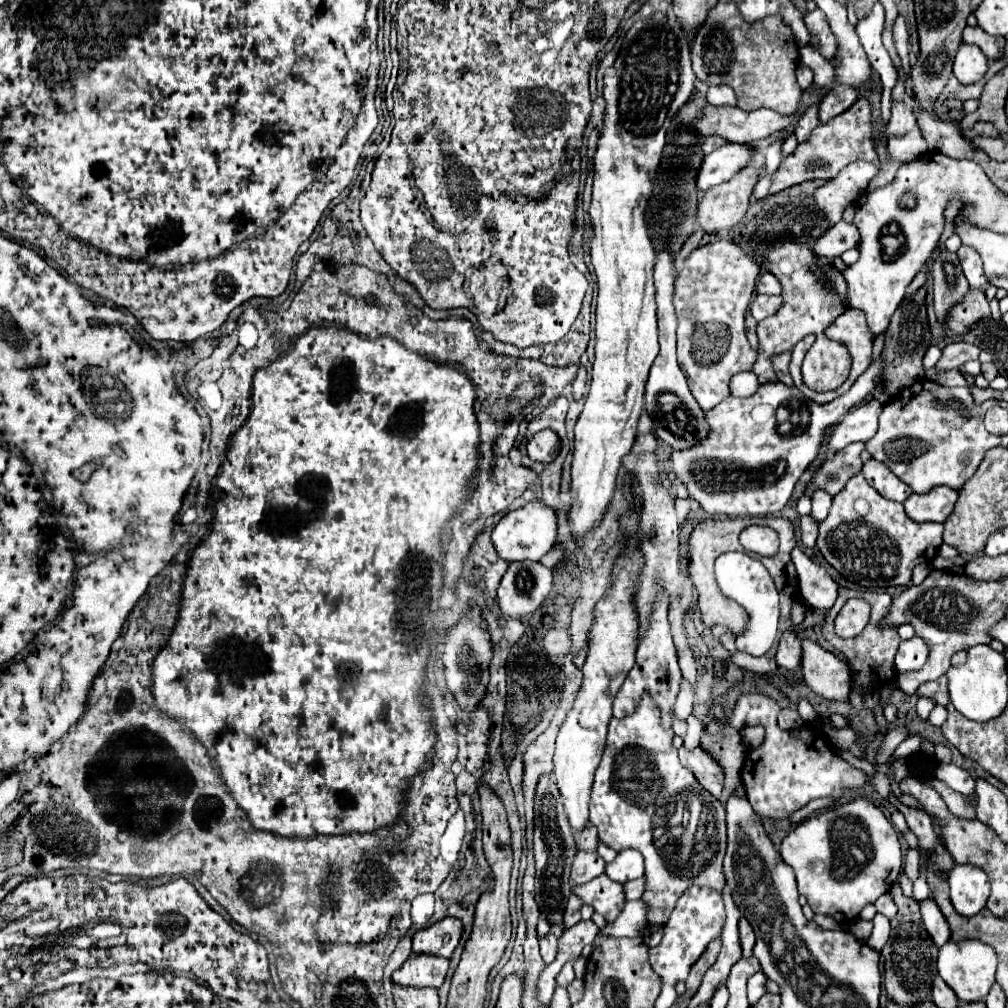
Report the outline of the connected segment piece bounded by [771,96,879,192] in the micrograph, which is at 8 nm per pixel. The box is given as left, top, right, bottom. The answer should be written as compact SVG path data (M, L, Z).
M859 96L857 104L853 104L853 108L841 112L841 116L835 116L827 124L819 124L811 132L809 140L799 144L795 148L795 152L781 162L779 170L775 172L771 192L781 192L781 190L801 184L805 180L815 180L815 178L831 180L833 176L839 174L841 168L845 168L847 164L851 164L855 160L865 160L865 162L879 166L879 156L875 152L873 134L871 134L871 110L867 110L865 106L867 106L865 98Z

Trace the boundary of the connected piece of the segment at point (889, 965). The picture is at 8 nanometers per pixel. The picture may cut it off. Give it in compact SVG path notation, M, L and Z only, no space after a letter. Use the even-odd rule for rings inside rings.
M895 886L891 888L891 896L895 900L899 912L891 920L891 936L881 950L881 956L885 958L883 986L887 992L887 998L897 1002L899 1006L923 1004L925 1000L931 1000L933 976L937 976L939 948L933 944L929 932L925 932L925 926L923 926L921 914L919 914L919 902L913 898L905 898L901 894L901 888L895 888Z

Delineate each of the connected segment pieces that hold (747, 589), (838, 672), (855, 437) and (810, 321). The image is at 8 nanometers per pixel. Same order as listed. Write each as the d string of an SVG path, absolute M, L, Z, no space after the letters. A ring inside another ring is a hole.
M725 552L715 560L715 578L721 592L741 604L749 614L749 624L743 636L735 640L739 652L747 652L754 657L760 657L773 646L775 632L777 632L777 618L779 618L779 596L773 584L773 578L765 570L765 566L747 556L745 552Z
M803 640L801 674L805 684L827 700L849 702L849 668L811 640Z
M871 398L867 404L853 408L833 430L829 438L829 454L845 448L851 442L867 442L877 432L877 420L881 412L881 404Z
M783 244L779 248L773 248L767 254L763 266L779 278L779 282L783 286L785 302L783 302L781 310L775 316L769 316L767 320L761 320L757 324L759 358L757 358L757 364L753 366L753 372L759 376L761 384L777 380L775 372L771 368L769 356L789 352L801 340L801 336L805 336L805 334L823 334L823 330L843 312L841 300L837 300L837 296L833 296L833 294L829 296L821 288L817 268L815 268L815 254L807 246L803 246L803 244ZM769 338L775 338L775 340L769 340Z

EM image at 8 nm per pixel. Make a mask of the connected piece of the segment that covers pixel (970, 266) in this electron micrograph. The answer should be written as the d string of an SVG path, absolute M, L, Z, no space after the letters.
M961 246L957 254L959 254L959 260L961 260L961 266L963 266L963 272L965 272L965 278L969 286L985 290L987 280L983 276L983 266L981 266L979 254L973 248L969 248L969 246Z

